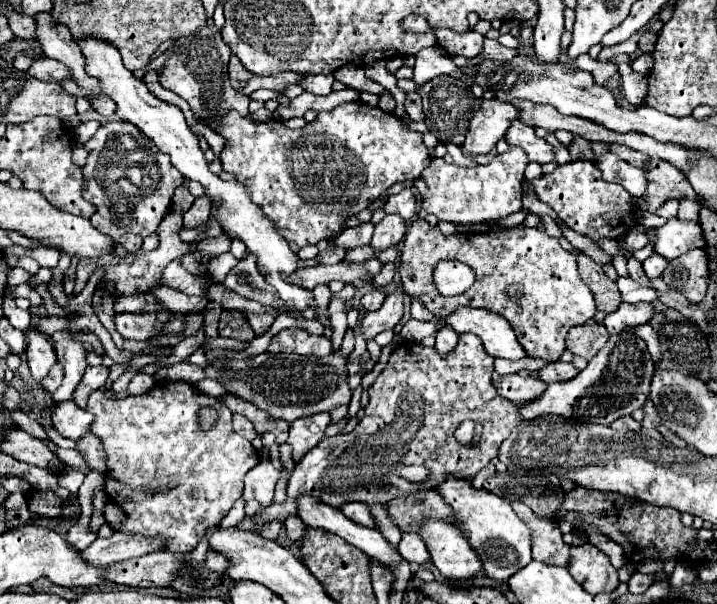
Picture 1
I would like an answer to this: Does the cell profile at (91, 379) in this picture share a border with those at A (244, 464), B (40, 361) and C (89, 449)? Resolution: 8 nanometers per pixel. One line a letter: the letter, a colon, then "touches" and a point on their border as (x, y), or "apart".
A: touches (90, 394)
B: apart
C: apart

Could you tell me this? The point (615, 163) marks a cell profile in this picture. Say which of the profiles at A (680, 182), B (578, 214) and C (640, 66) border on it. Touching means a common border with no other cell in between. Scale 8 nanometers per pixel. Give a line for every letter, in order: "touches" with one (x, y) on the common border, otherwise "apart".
A: touches (646, 183)
B: touches (611, 181)
C: apart

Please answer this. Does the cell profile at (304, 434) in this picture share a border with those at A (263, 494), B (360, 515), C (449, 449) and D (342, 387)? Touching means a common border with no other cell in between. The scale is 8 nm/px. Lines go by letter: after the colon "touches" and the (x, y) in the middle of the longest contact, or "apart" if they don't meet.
A: apart
B: apart
C: touches (309, 450)
D: touches (309, 414)

